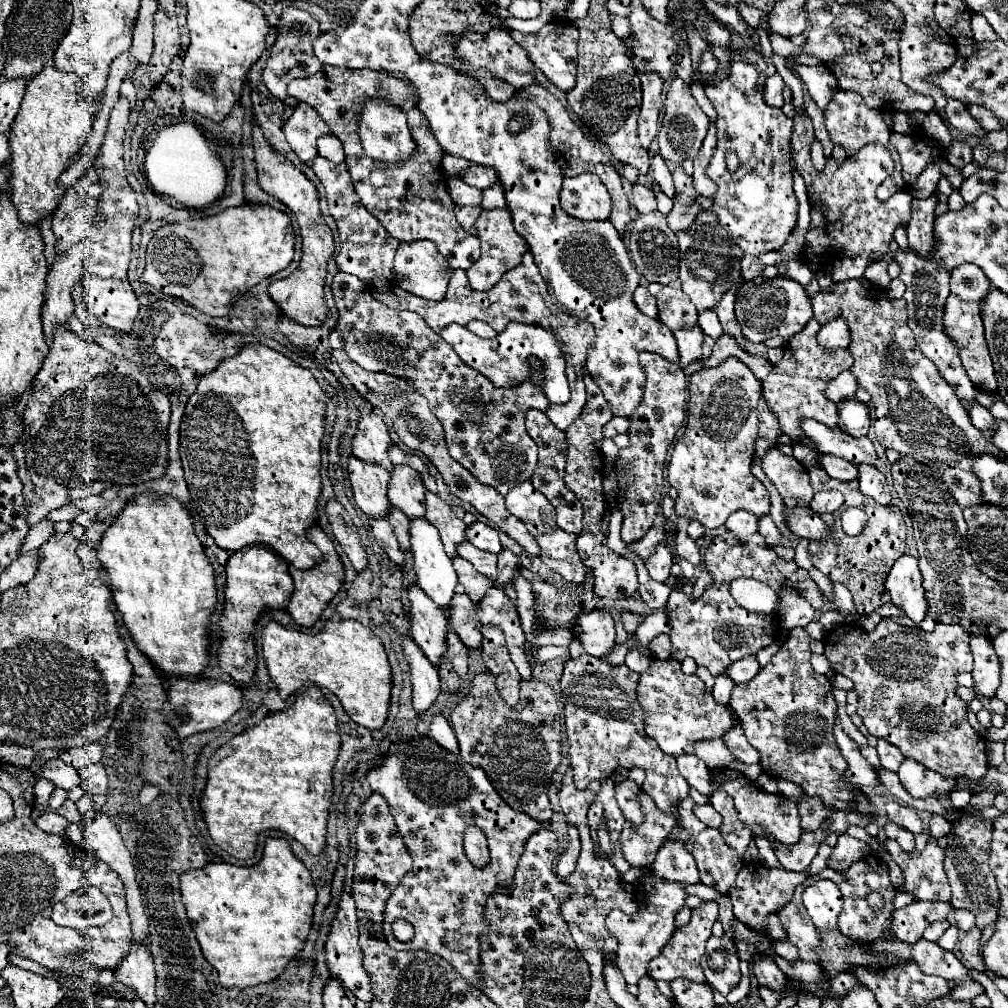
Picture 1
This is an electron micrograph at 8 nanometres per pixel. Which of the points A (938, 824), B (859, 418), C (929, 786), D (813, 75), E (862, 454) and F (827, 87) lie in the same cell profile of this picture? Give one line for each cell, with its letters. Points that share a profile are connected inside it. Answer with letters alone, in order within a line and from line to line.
A
B
C
D F
E

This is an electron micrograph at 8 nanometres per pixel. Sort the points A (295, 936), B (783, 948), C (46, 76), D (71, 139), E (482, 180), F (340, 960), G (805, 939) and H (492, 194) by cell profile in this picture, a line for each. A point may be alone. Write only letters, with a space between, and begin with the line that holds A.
A
B
C D
E
F
G
H

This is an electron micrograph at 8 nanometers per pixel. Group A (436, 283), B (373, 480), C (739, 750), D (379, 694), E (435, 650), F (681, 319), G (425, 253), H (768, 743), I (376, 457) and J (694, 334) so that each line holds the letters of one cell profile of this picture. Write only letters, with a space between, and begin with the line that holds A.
A G
B
C
D
E
F
H
I
J

